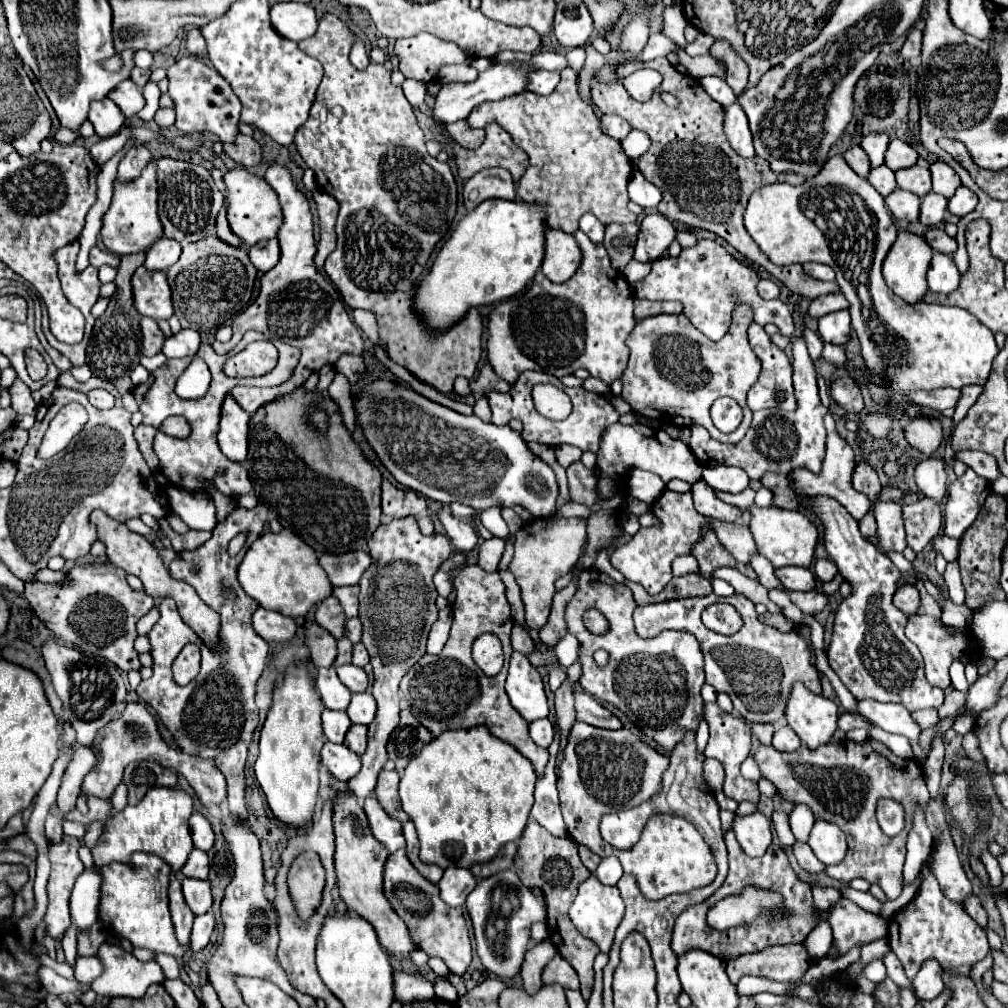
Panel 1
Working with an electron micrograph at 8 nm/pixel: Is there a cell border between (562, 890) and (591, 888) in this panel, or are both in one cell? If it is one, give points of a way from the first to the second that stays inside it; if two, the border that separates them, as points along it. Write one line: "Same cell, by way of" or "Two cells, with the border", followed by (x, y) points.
Two cells, with the border (593, 875), (578, 887), (577, 895), (569, 910), (569, 916), (574, 927), (586, 939), (593, 941), (601, 952)

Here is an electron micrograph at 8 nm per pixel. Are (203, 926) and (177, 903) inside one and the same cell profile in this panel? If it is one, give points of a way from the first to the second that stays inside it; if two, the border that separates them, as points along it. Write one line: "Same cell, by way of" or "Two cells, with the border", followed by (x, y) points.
Two cells, with the border (188, 948), (195, 916)

